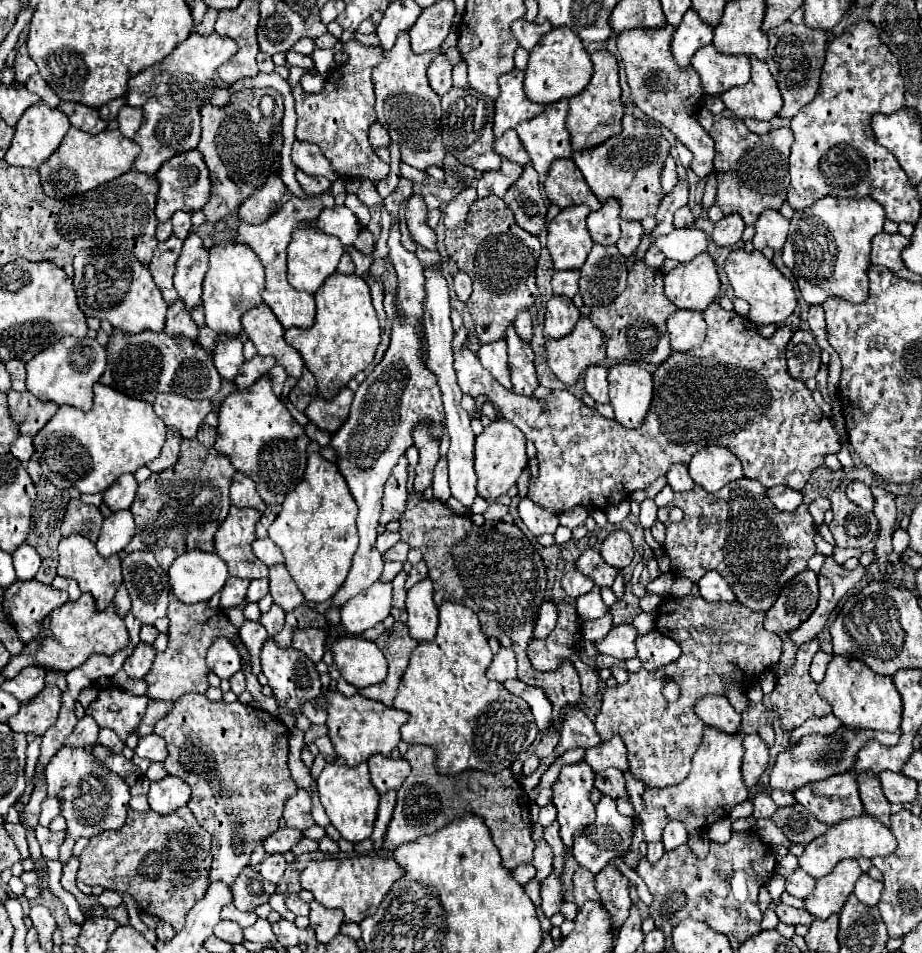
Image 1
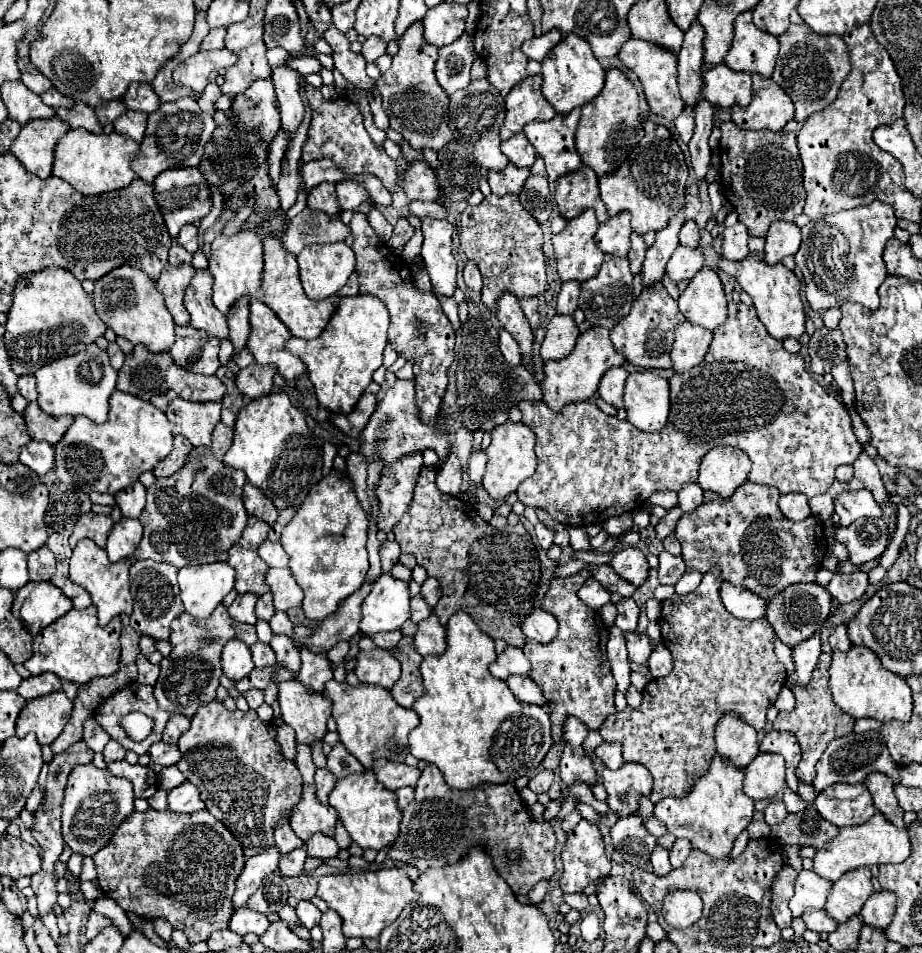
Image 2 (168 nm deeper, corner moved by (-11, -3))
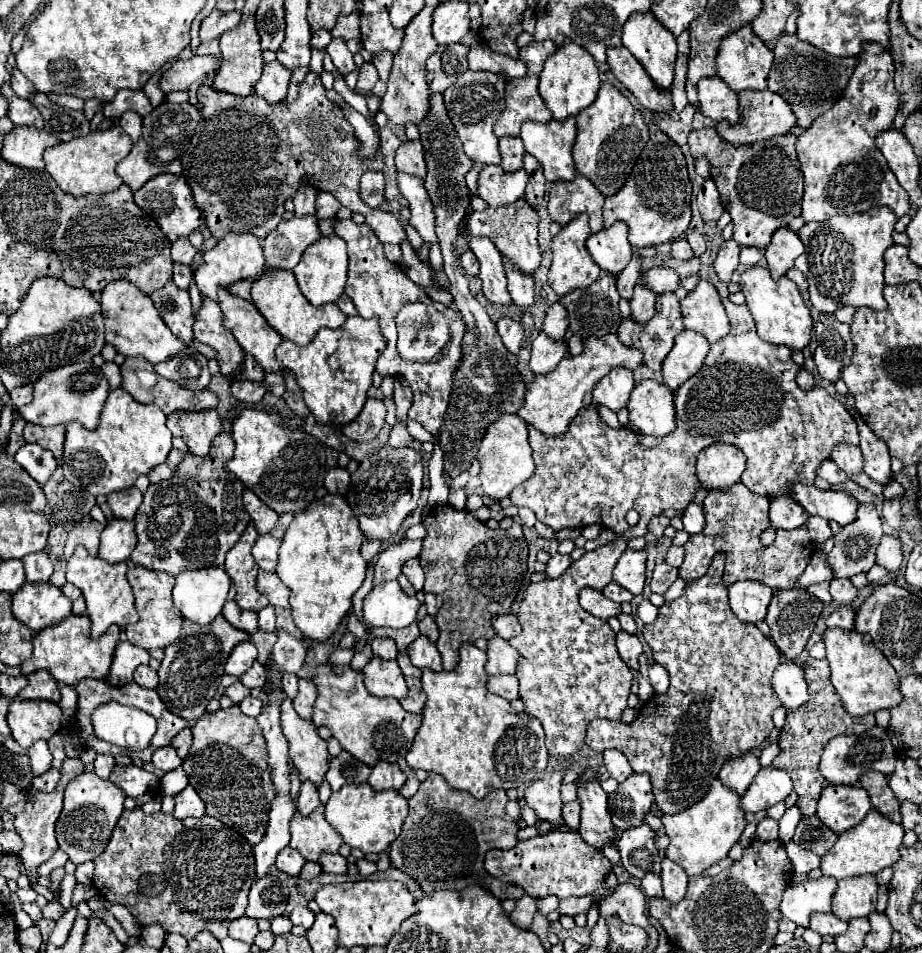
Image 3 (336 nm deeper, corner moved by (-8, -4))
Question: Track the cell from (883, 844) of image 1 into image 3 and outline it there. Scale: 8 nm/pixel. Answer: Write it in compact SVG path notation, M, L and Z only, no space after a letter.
M871 809L859 825L855 825L853 829L839 835L837 843L833 845L833 851L829 851L827 855L821 857L821 871L823 871L823 875L833 877L833 879L857 877L857 875L865 875L865 873L875 875L881 869L891 867L901 859L901 855L899 855L901 841L903 841L903 827L899 823L889 821L875 809Z

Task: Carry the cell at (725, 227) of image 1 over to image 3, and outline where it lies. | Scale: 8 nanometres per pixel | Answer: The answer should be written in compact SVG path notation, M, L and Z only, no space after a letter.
M733 237L721 245L721 249L717 253L717 259L713 263L721 281L725 281L725 283L731 281L731 275L739 265L739 251L741 251L741 247L737 245L737 241Z

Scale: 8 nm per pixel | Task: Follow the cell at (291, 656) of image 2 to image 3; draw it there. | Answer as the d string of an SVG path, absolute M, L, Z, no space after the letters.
M285 673L283 675L283 691L291 699L297 695L297 681L299 681L297 675L293 675L293 673Z

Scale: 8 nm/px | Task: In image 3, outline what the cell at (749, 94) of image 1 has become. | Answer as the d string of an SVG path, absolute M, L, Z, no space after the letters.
M751 89L741 91L739 93L739 107L741 107L741 117L739 117L737 125L729 125L729 121L717 123L717 133L733 145L763 141L763 139L769 139L773 135L783 135L791 127L795 127L795 115L793 115L789 103L785 103L783 97L779 97L777 93L771 93L769 89L765 89L765 91L751 91Z

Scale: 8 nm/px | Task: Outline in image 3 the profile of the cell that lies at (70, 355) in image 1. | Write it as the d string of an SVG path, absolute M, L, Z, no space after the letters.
M81 361L81 363L71 363L57 367L53 371L43 373L35 381L35 393L31 405L25 405L19 409L19 415L25 421L37 423L41 427L51 427L51 425L67 425L69 421L79 421L83 423L85 429L97 429L101 411L105 407L105 399L109 395L109 383L107 377L99 367L95 367L91 361Z

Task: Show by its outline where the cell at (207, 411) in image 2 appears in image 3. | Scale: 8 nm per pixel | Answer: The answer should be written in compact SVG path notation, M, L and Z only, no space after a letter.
M215 409L205 411L173 411L167 415L167 427L173 437L181 437L189 453L205 457L209 453L211 441L217 433L223 431L221 417Z

